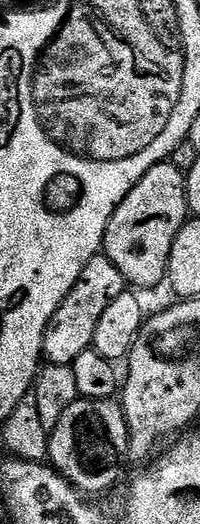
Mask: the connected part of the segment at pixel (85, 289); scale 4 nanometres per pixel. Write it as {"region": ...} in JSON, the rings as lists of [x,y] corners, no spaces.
{"region":[[[98,255],[83,267],[75,287],[63,299],[59,311],[51,319],[51,323],[45,329],[43,335],[43,347],[41,352],[44,360],[51,365],[70,365],[83,351],[92,349],[93,340],[95,339],[95,327],[99,327],[99,318],[103,311],[107,311],[107,303],[111,299],[119,299],[127,291],[127,282],[125,276],[111,263],[111,259],[104,255]]]}

